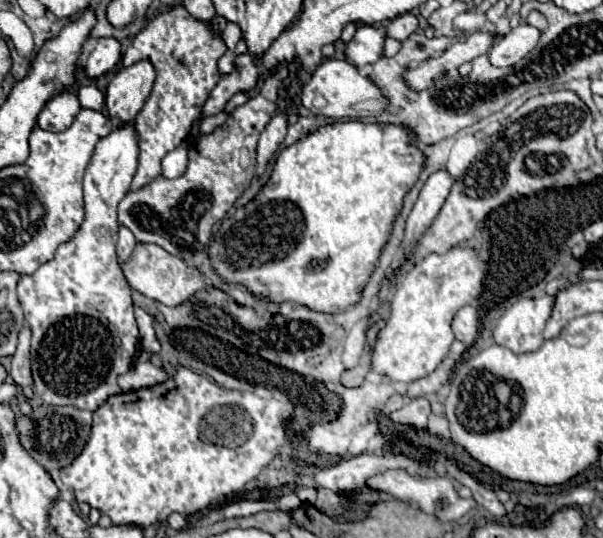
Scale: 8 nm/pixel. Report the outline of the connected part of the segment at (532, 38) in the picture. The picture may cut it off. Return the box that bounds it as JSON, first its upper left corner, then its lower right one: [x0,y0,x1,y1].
[489,25,541,67]

